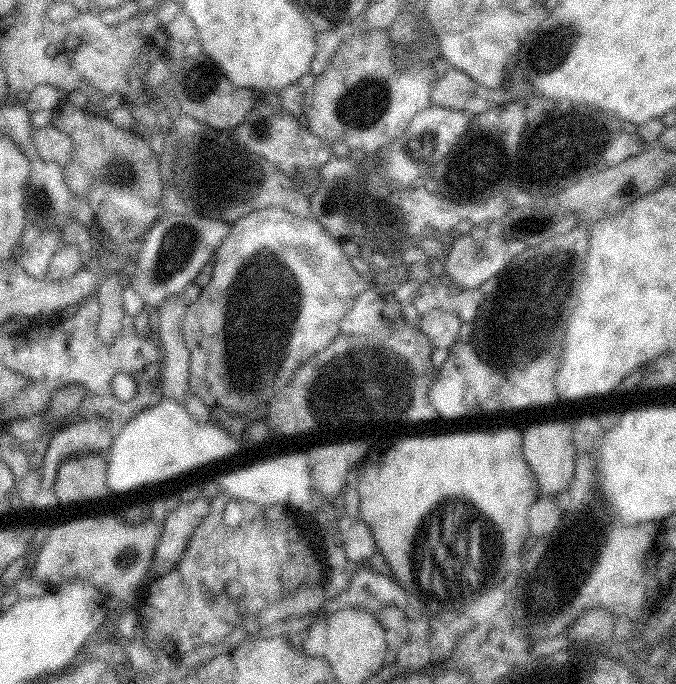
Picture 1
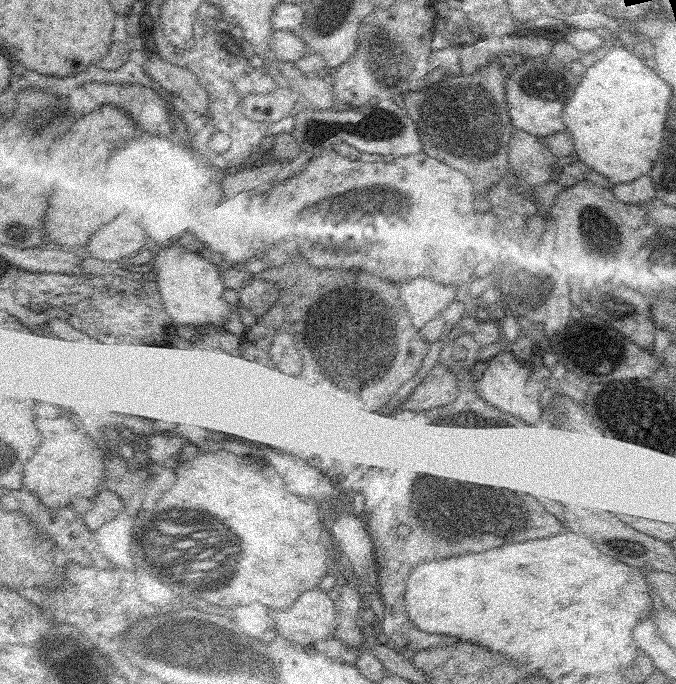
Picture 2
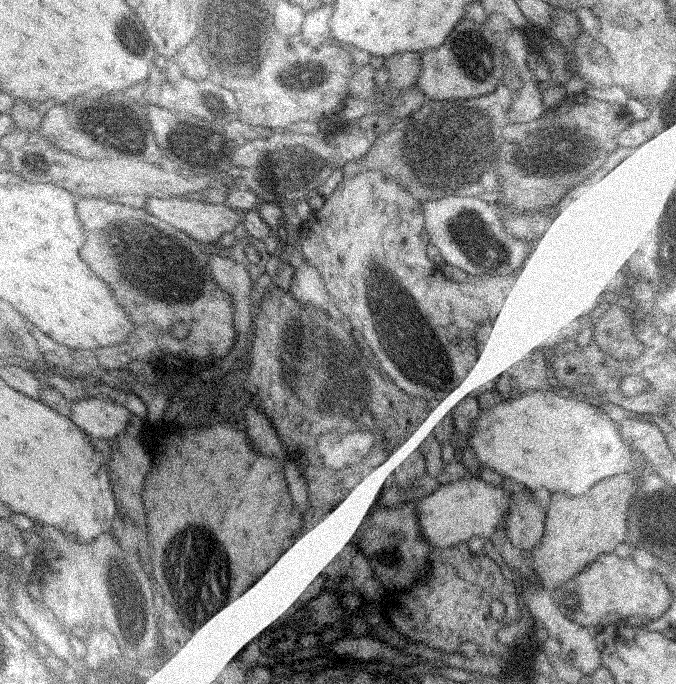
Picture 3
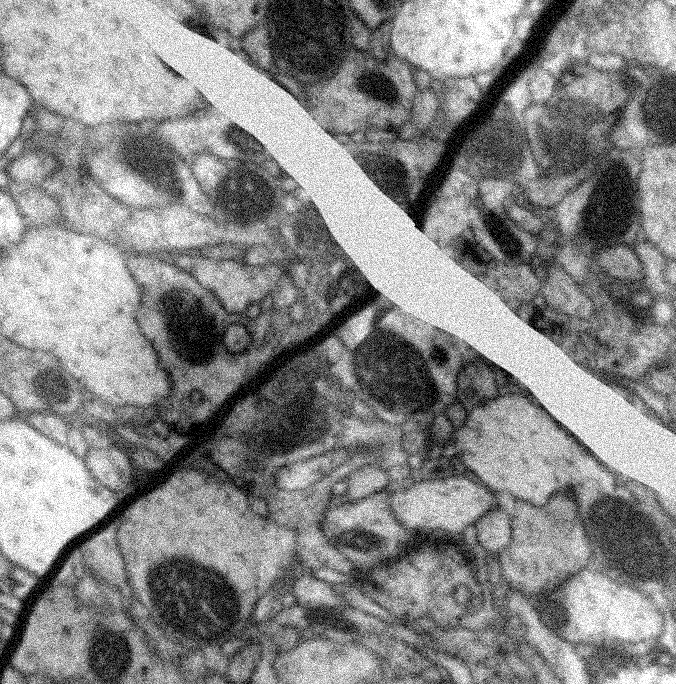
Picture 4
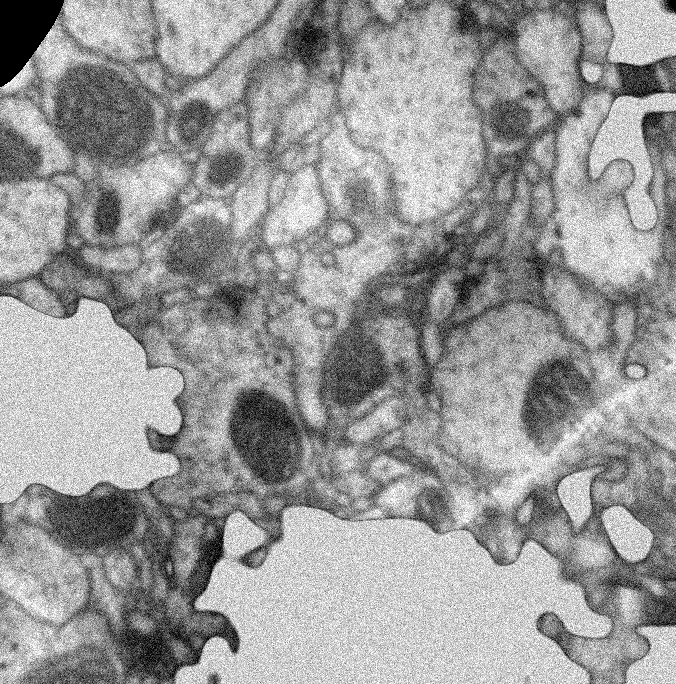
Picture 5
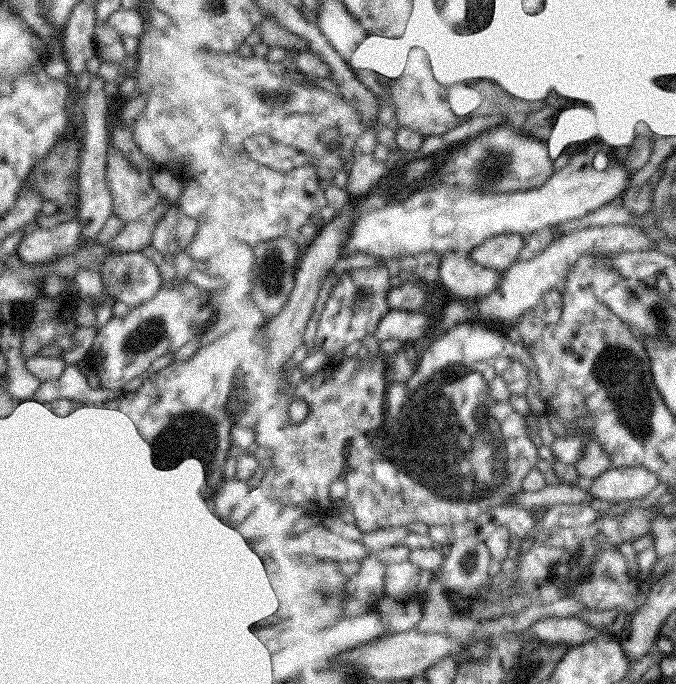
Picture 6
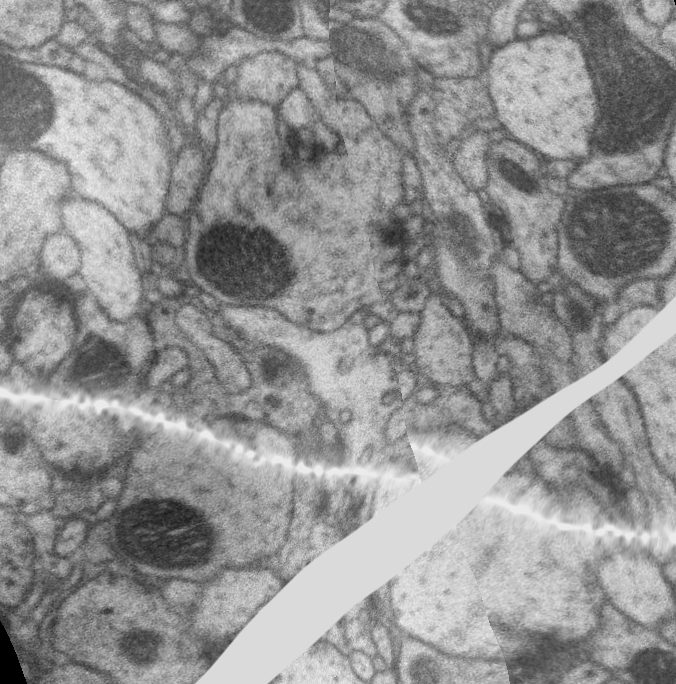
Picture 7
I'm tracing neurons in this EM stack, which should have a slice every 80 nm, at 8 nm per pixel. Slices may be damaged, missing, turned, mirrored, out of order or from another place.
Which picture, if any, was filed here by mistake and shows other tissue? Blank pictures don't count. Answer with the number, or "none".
6

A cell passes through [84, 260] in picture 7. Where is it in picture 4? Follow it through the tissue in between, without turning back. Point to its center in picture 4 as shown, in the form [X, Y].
[448, 504]

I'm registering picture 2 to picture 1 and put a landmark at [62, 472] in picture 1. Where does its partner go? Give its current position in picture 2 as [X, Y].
[122, 106]

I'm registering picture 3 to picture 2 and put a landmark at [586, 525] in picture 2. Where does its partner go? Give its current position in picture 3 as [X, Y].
[71, 180]

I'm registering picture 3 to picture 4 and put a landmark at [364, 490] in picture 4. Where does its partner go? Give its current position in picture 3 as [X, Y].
[408, 491]

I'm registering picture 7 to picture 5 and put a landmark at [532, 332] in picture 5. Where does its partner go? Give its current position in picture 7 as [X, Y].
[256, 546]

